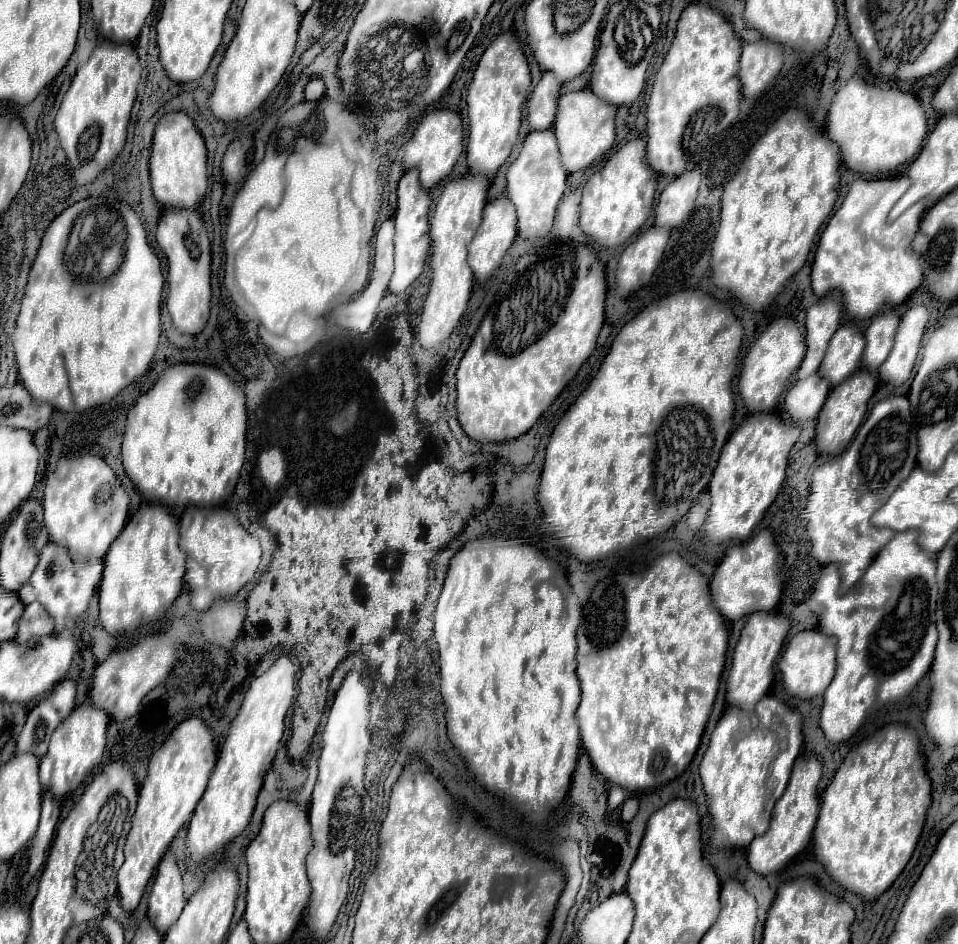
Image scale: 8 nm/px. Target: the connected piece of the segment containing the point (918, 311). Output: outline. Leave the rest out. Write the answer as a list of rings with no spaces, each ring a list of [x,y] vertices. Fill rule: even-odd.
[[[911,302],[909,310],[901,318],[893,350],[879,368],[879,376],[883,382],[901,386],[911,376],[927,320],[929,320],[927,302]]]

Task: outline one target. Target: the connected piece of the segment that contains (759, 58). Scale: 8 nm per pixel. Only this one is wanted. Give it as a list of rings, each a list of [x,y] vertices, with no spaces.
[[[763,38],[759,42],[745,44],[739,72],[743,96],[753,98],[761,94],[775,80],[781,66],[783,66],[783,46],[779,42],[769,42],[767,38]]]

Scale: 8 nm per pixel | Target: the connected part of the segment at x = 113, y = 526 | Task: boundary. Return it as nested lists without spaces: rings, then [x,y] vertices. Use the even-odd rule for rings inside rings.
[[[91,454],[61,458],[57,468],[47,476],[43,496],[49,538],[55,544],[63,544],[75,562],[83,562],[87,556],[101,560],[127,522],[127,504],[127,492],[111,466],[101,458]]]

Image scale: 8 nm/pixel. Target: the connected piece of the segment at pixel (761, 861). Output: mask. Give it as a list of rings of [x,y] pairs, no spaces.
[[[815,754],[799,756],[793,766],[787,790],[775,804],[769,830],[761,838],[755,838],[749,846],[747,854],[749,866],[757,874],[773,874],[781,870],[793,856],[797,856],[809,844],[819,812],[819,796],[817,796],[819,778],[821,778],[821,760]]]

